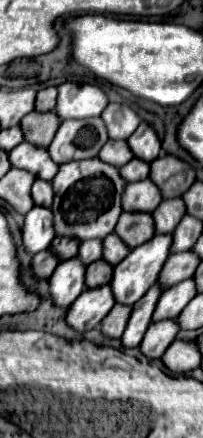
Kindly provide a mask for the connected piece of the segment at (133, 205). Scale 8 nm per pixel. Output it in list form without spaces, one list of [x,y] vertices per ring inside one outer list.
[[[150,180],[130,182],[124,190],[124,210],[128,212],[154,212],[156,206],[162,202],[160,188]]]

